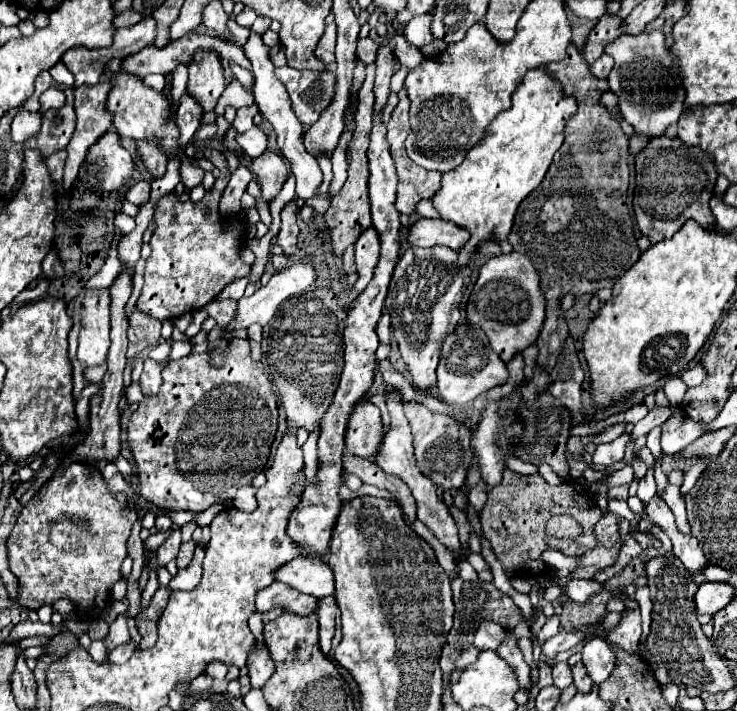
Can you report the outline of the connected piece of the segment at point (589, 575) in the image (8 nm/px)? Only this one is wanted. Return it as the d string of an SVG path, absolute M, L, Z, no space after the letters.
M605 514L595 524L595 536L597 546L587 550L579 566L569 574L569 578L581 578L581 580L593 580L595 572L613 566L621 548L621 534L619 534L619 516L617 514Z

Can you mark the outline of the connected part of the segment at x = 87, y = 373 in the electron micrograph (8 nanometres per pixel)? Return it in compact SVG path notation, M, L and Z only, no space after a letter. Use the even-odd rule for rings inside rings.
M106 362L94 368L87 368L83 373L85 383L86 384L100 383L106 371L107 371Z

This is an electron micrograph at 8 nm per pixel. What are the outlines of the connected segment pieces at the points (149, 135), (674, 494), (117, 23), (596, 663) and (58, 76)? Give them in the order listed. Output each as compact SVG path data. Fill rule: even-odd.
M115 72L111 74L113 88L107 96L107 110L113 114L113 126L121 138L133 138L133 140L153 140L159 138L159 146L171 156L179 150L179 130L175 120L169 114L169 102L165 96L149 86L143 84L141 78L127 74L127 72Z
M667 484L661 498L665 500L665 504L671 508L671 512L675 514L675 520L677 520L677 528L683 532L683 534L689 534L689 522L687 522L687 516L685 516L685 498L683 494L679 492L679 486L673 486L673 484Z
M128 10L116 16L113 25L116 29L131 27L143 19L143 16L134 10ZM136 14L136 15L134 15Z
M601 638L587 640L581 652L583 652L583 662L587 666L587 672L597 684L605 682L613 672L613 666L617 666L617 656L613 648Z
M57 62L57 66L53 66L53 70L49 70L49 72L55 78L55 82L65 84L65 86L73 86L73 74L65 68L63 62Z

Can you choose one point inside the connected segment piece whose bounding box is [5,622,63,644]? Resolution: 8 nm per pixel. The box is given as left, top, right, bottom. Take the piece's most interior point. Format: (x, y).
(25, 629)

